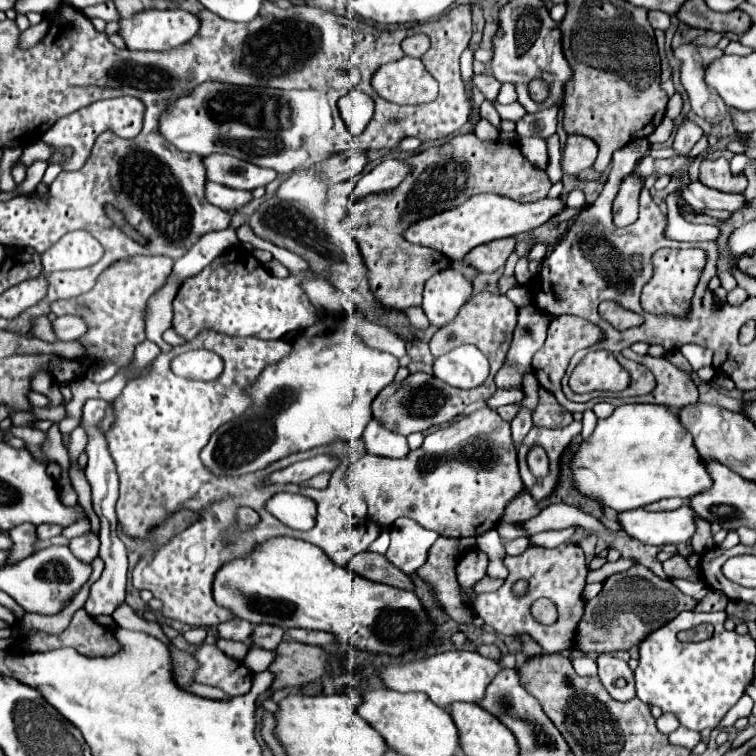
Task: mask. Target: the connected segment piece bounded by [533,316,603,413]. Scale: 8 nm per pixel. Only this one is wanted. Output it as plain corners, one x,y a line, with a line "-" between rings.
559,316
555,318
551,324
549,324
549,330
547,330
547,340
543,344
543,348
533,356
533,370
535,370
535,376
539,380
539,384
549,390
566,410
571,413
584,412
588,408
591,409
596,403
602,401
601,398
595,398
585,403
572,402
565,398
563,392
561,392
561,378
565,376
565,370
569,366
569,358
581,350
583,346
595,346
597,342
601,342
601,328
597,328
597,324
589,322
589,320
581,320
579,316

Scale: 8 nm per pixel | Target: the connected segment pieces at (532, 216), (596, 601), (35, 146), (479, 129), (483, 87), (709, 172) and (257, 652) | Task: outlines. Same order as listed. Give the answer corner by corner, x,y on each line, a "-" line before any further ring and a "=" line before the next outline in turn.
477,194
465,200
461,206
427,216
427,220
417,220
403,232
403,236
411,244
429,246
441,252
443,256
449,256
449,260
461,260
475,246
497,240
497,238
507,238
507,236
517,236
521,232
529,232
545,224
547,220
551,220
561,210
563,210
561,198
555,198
555,200
543,198
537,202
521,204
521,202
515,202
499,194
=
631,566
625,572
605,580
603,590
585,606
583,620
577,628
577,650
581,652
613,652
637,646
651,630
667,624
683,610
693,610
695,598
685,596
669,580
661,580
645,566
=
39,140
39,142
29,144
29,146
23,150
21,162
25,162
25,166
29,166
29,164
35,162
35,160
45,160
45,162
47,162
49,156
53,156
53,150
51,150
49,146
41,144
41,140
=
481,118
481,120
477,123
475,130
476,136
481,140
497,140
497,136
499,136
499,132
489,124
489,121
485,120
485,118
=
481,74
481,76
473,76
473,86
477,86
487,100
495,100
499,94
501,82
493,74
=
703,160
699,168
699,180
715,190
723,192
743,192
747,185
745,174
733,174
729,168
729,160
=
260,648
249,649
244,664
254,674
267,670
275,658
275,651

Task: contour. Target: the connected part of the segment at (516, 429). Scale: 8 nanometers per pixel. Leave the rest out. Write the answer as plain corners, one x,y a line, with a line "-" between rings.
521,408
521,410
517,412
517,416
511,420
513,440
515,440
515,444
517,444
517,446
521,444
521,440
525,438
525,434
527,434
527,432
533,428
531,414
533,414
533,410
529,410
529,408

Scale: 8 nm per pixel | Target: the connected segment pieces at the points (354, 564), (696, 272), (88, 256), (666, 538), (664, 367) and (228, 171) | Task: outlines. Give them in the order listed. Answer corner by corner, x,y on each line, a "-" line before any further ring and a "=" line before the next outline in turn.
361,552
353,556
353,560
347,564
347,568
373,582
381,582
387,586
397,586
401,590
413,590
413,584
407,574
399,572
383,554
373,554
373,552
=
661,248
653,256
653,278
649,284
643,288
641,294
641,304
647,312
651,314
673,314
673,316
685,316
693,298
693,290
699,282
701,270
705,264
705,252
699,248
691,250
671,250
671,248
=
73,230
67,236
65,252
57,250
57,242
41,254
43,270
45,274
55,270
73,270
73,268
85,268
95,264
103,256
101,244
85,230
=
689,504
671,512
629,510
619,512
617,522
635,540
651,546
681,544
695,534
695,512
=
627,348
623,354
625,358
637,360
639,364
651,368
651,372
657,378
657,388
649,396
643,396
645,404
661,404
661,406
669,406
669,410
679,410
681,406
695,404
699,400
697,386
691,380
691,374
679,370
667,358
637,356
631,348
=
211,154
205,158
207,180
223,184
237,190
255,190
257,186
267,186
277,178
275,170
259,168
251,162
237,160
227,154

